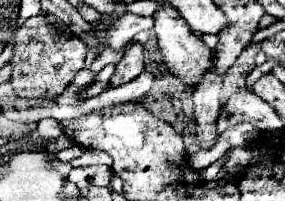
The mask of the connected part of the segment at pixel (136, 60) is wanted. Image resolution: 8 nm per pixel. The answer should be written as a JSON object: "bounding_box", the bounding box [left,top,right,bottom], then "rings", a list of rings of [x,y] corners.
{"bounding_box":[110,43,144,85],"rings":[[[128,43],[124,49],[124,57],[118,61],[110,81],[112,85],[122,85],[138,77],[142,71],[144,71],[144,45]]]}

